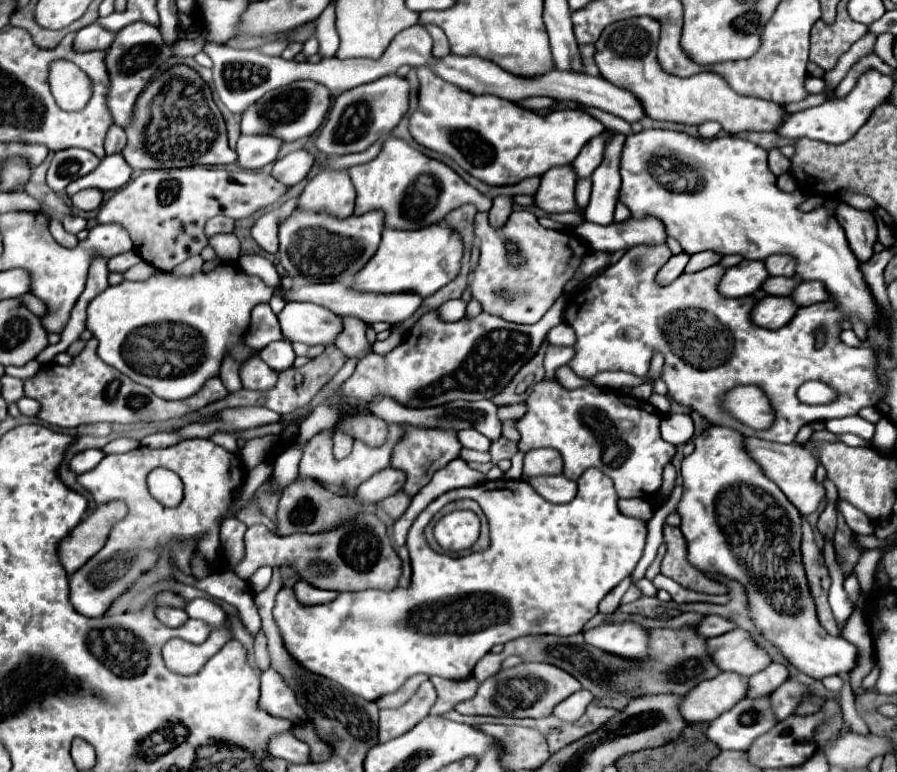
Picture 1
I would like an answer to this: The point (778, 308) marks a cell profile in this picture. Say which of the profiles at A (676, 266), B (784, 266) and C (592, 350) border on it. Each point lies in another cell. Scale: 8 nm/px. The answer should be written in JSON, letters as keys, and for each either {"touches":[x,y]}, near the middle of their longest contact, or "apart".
{"A":"apart","B":"apart","C":{"touches":[759,325]}}

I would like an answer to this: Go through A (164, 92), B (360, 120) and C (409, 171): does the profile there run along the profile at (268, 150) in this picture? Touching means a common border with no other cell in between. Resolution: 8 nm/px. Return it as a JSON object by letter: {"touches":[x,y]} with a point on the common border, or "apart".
{"A":{"touches":[235,154]},"B":"apart","C":"apart"}

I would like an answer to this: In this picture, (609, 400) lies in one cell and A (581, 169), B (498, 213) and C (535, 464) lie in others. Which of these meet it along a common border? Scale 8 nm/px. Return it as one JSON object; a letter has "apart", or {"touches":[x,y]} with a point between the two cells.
{"A":"apart","B":"apart","C":{"touches":[554,449]}}

